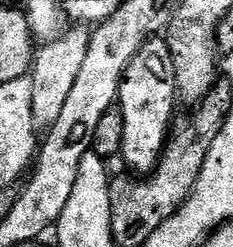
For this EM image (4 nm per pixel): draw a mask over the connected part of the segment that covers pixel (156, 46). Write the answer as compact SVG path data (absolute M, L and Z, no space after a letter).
M149 37L138 50L125 70L118 105L126 121L126 133L122 133L122 160L136 170L133 172L151 173L160 164L160 155L164 152L178 108L174 61L170 57L167 38Z

